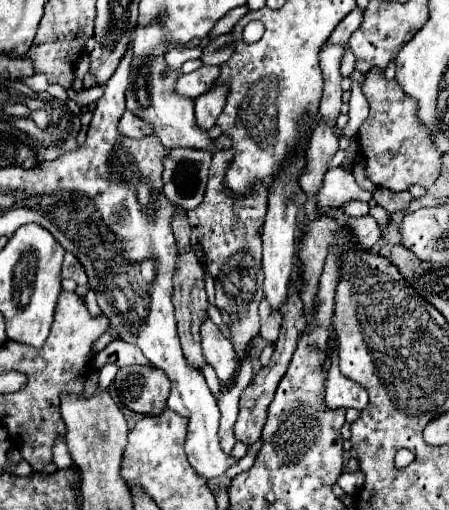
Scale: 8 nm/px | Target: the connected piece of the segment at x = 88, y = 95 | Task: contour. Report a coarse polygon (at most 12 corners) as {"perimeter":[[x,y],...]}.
{"perimeter":[[104,86],[84,89],[80,93],[68,90],[68,97],[81,107],[97,102]]}

